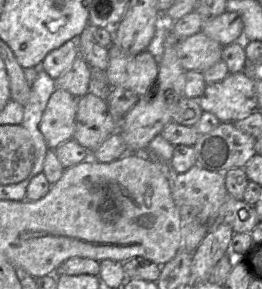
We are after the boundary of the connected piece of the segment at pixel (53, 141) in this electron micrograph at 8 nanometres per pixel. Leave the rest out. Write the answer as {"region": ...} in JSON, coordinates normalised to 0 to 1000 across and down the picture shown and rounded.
{"region":[[[214,304],[153,419],[153,453],[187,516],[279,481],[298,339],[260,315]]]}

